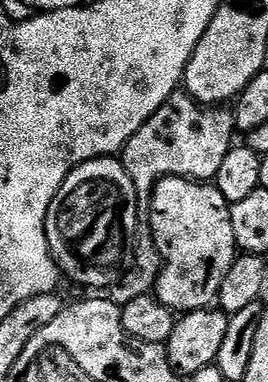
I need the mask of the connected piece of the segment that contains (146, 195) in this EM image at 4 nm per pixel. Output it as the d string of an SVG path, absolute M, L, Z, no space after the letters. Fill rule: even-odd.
M177 89L124 146L122 162L130 181L134 181L138 205L147 209L152 204L152 190L166 177L215 180L222 160L234 145L232 138L237 135L235 114L227 106L205 107Z

